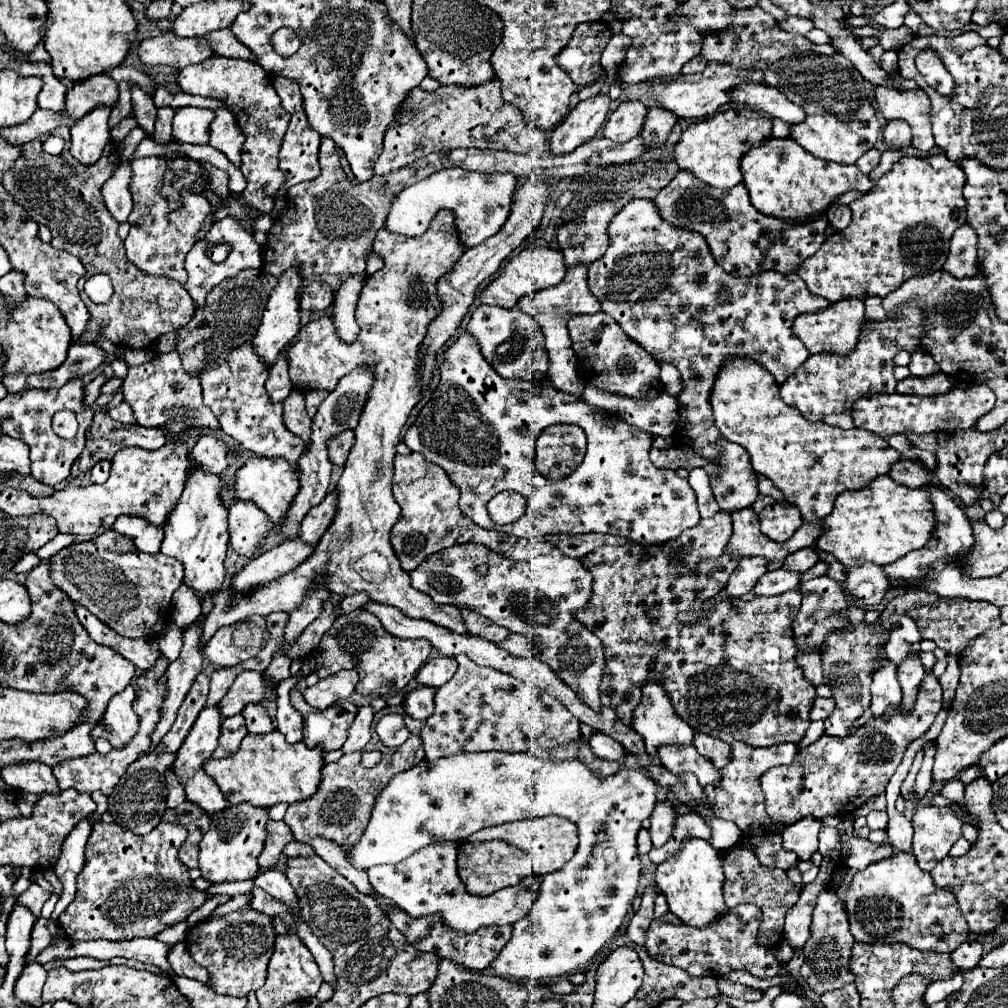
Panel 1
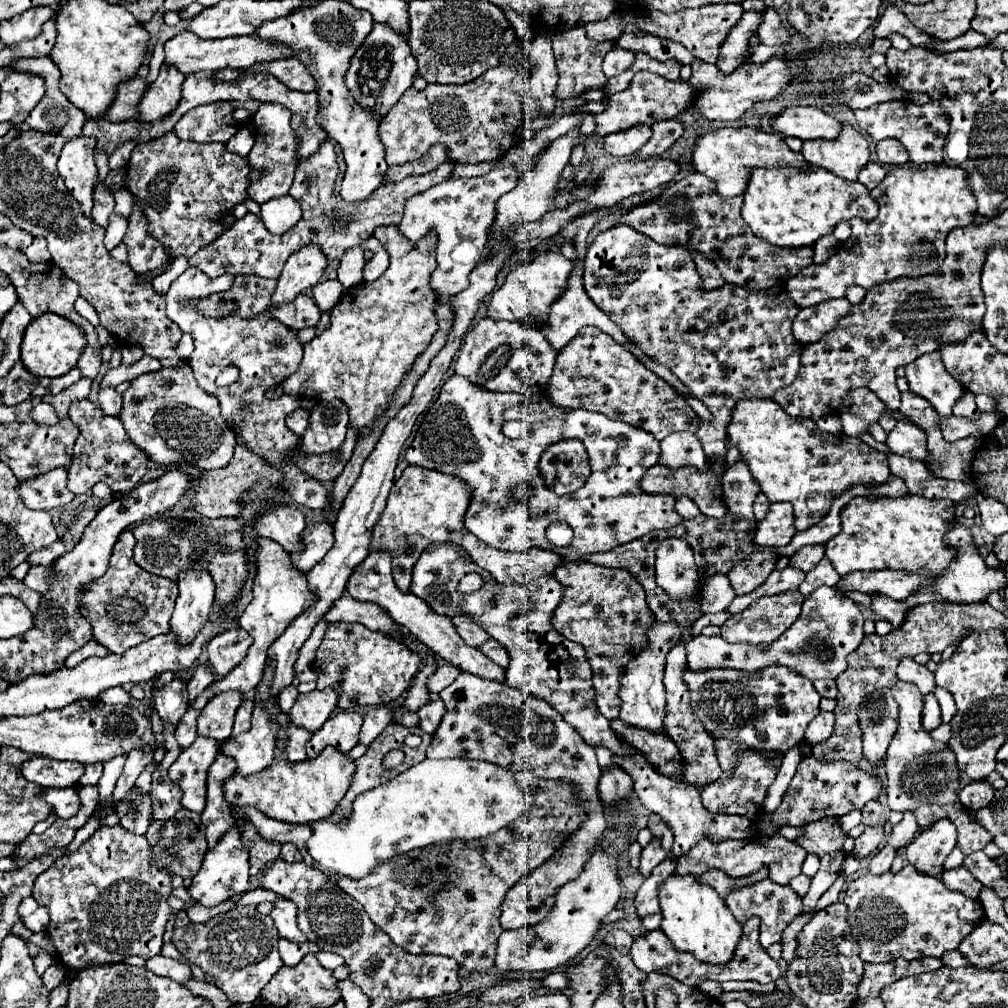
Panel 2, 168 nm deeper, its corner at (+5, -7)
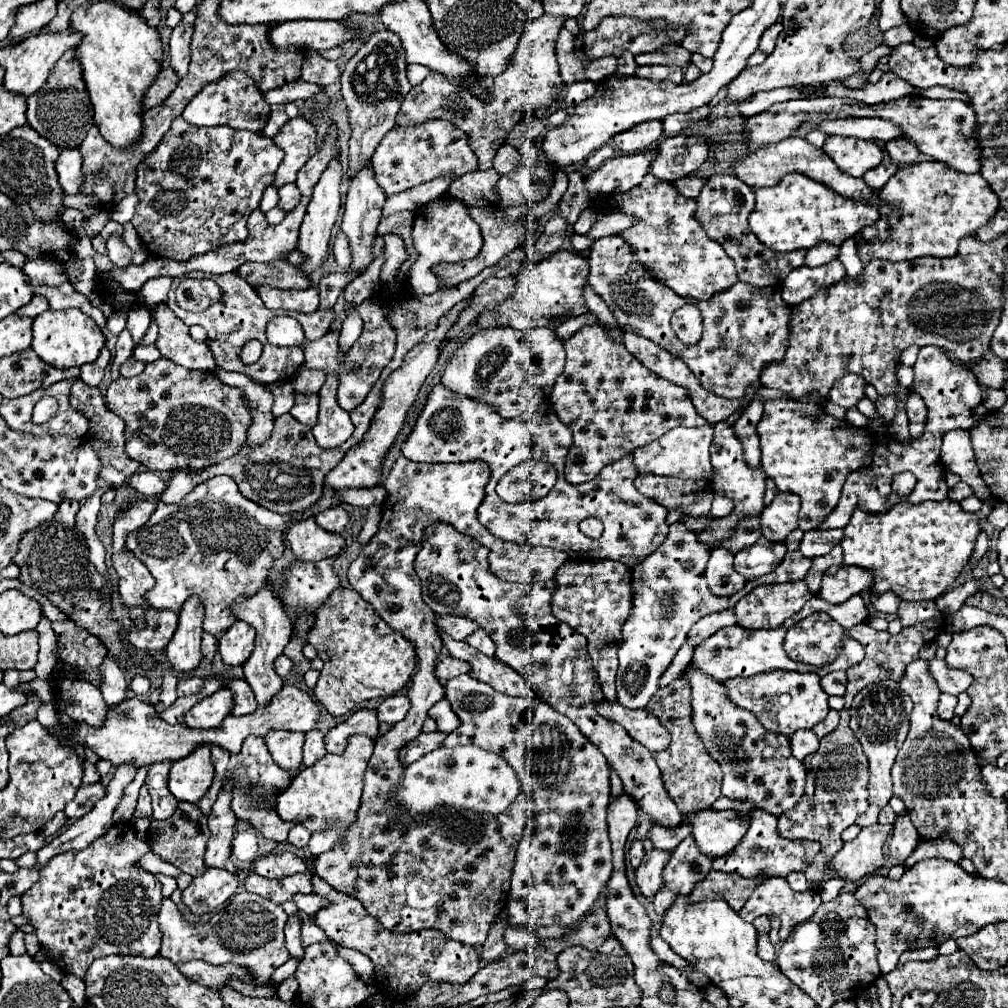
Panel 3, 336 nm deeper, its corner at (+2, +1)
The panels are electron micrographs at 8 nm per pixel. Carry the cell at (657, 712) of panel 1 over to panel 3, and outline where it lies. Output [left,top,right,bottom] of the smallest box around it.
[616,522,812,708]

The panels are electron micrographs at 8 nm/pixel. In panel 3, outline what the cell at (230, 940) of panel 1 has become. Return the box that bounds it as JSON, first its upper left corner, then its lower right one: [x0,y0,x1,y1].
[158,892,290,986]

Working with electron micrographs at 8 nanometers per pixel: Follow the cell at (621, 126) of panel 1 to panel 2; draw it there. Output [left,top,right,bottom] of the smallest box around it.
[605,124,651,156]

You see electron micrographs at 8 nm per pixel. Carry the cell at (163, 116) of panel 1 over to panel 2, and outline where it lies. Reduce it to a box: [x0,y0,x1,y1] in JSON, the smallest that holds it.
[133,64,183,124]

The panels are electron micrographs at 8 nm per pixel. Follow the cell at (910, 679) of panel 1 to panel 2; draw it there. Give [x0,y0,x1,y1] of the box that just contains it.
[885,680,991,856]

